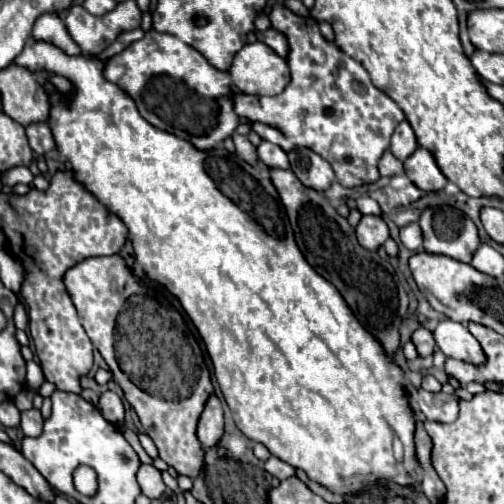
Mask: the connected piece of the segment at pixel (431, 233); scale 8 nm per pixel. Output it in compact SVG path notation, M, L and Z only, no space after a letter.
M450 205L428 207L422 211L420 227L424 233L424 251L428 253L470 263L480 245L474 221Z

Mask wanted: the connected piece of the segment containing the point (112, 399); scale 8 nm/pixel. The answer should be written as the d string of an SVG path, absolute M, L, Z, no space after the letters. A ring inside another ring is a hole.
M106 391L100 395L100 403L98 403L98 409L102 411L102 415L116 427L122 427L124 425L124 405L122 405L122 399L112 393L112 391Z

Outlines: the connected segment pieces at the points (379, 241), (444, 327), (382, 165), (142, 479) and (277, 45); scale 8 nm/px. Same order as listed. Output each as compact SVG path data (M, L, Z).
M364 215L356 225L356 237L362 247L366 247L368 251L376 251L390 237L390 229L382 217Z
M442 319L434 331L434 339L446 357L468 361L474 365L484 363L484 351L480 343L462 323L456 323L452 319Z
M384 151L380 163L378 163L378 169L380 169L380 175L386 175L386 177L392 177L392 175L402 175L404 173L404 167L402 167L402 161L396 159L390 151Z
M142 465L138 469L138 483L142 493L150 499L158 499L166 493L166 485L160 477L160 471L154 465Z
M270 35L270 47L280 55L280 57L286 57L288 53L288 43L286 43L286 37L284 35Z

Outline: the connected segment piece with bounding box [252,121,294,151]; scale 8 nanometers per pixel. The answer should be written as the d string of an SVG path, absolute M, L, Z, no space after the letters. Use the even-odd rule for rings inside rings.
M256 121L256 123L252 123L252 131L256 131L262 139L280 145L284 151L290 151L290 149L294 147L290 139L286 139L278 129L274 129L274 127L270 127L270 125L264 125L264 123L258 123L258 121Z

